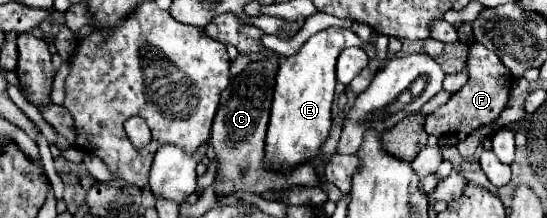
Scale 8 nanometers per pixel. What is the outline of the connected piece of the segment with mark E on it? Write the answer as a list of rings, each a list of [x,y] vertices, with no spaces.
[[[326,28],[310,36],[294,56],[280,62],[266,136],[266,164],[270,168],[282,166],[292,170],[320,152],[320,146],[328,138],[332,126],[330,106],[336,86],[336,60],[348,46],[362,46],[360,38],[352,30]]]

